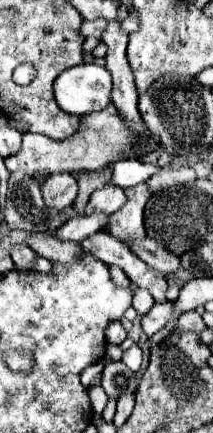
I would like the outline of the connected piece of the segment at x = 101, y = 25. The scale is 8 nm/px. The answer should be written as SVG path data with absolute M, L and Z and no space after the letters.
M103 18L83 20L83 24L81 24L81 34L83 34L83 36L101 38L101 34L103 34L103 30L105 30L105 24L107 24L107 20L103 20Z

